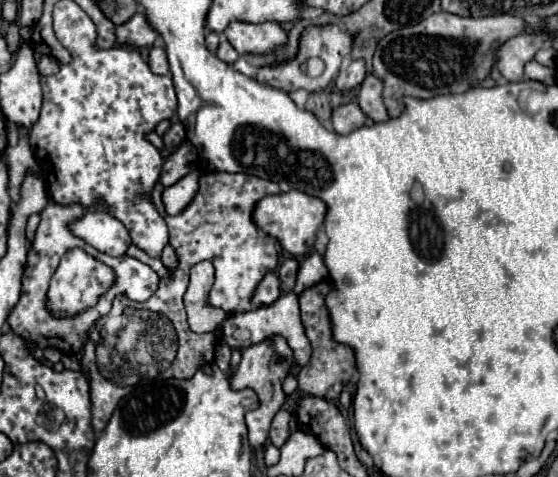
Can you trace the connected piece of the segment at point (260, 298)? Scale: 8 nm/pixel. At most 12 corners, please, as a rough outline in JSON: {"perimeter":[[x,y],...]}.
{"perimeter":[[275,272],[265,274],[253,294],[253,306],[271,306],[281,296]]}

